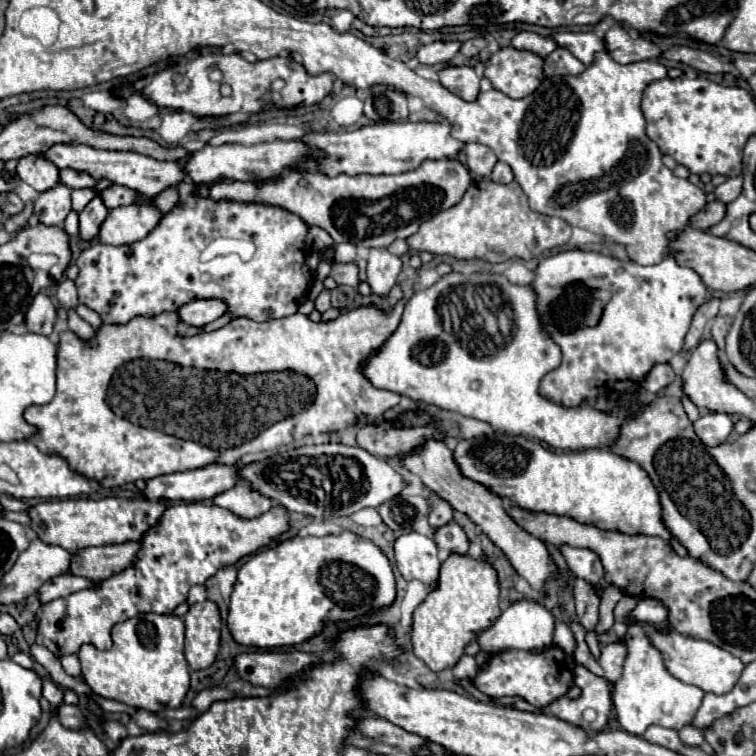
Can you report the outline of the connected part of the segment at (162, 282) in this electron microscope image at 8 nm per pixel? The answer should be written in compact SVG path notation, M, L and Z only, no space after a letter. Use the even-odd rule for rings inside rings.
M180 181L178 185L178 205L176 209L160 217L160 225L148 233L148 237L130 245L102 245L94 243L80 253L76 265L80 269L76 277L78 299L86 307L94 309L104 323L128 323L136 315L156 315L162 311L176 311L194 299L224 299L228 311L234 317L248 317L252 321L270 321L292 315L298 311L308 285L314 275L306 267L306 255L310 251L306 243L308 225L294 213L266 203L244 203L244 201L214 201L212 197L198 195L198 185L192 181ZM216 237L236 237L250 239L256 245L256 253L250 261L236 259L212 259L208 263L200 261L202 249L208 241Z

